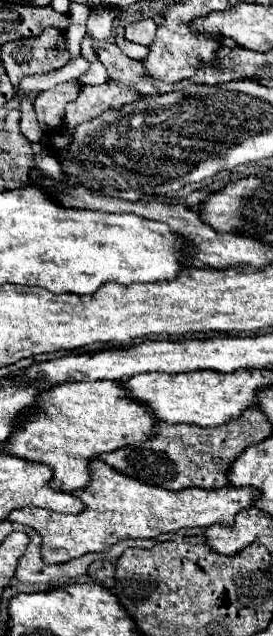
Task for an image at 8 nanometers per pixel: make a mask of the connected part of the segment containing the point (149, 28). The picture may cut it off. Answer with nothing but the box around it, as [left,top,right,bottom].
[125,19,157,45]

